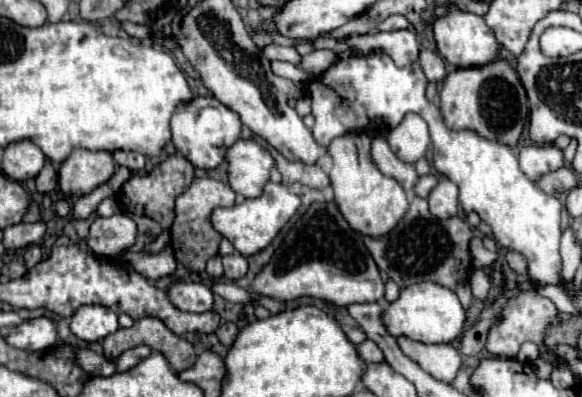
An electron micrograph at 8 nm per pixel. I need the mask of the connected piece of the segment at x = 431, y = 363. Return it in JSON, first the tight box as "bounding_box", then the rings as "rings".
{"bounding_box":[397,337,461,381],"rings":[[[399,337],[397,341],[407,357],[417,361],[423,371],[431,373],[439,381],[453,381],[457,371],[461,369],[461,355],[451,343],[425,345],[407,337]]]}

